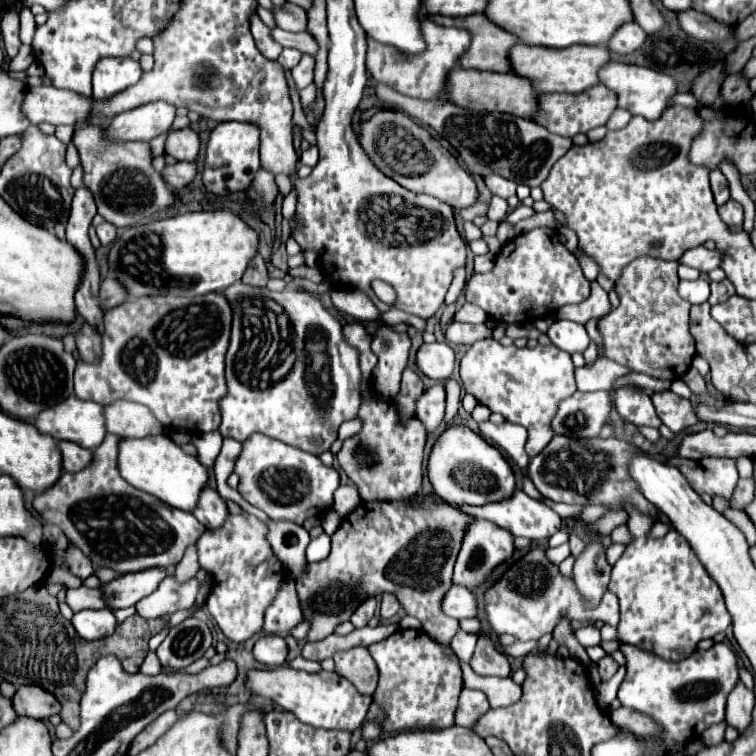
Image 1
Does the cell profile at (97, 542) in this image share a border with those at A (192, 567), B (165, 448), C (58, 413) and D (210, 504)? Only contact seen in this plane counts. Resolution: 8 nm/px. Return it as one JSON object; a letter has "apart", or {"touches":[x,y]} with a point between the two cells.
{"A":{"touches":[183,554]},"B":{"touches":[143,490]},"C":{"touches":[101,442]},"D":{"touches":[198,520]}}

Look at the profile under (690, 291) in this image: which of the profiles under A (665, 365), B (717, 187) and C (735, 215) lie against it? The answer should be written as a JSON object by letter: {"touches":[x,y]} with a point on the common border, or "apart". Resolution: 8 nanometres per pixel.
{"A":{"touches":[680,295]},"B":"apart","C":"apart"}

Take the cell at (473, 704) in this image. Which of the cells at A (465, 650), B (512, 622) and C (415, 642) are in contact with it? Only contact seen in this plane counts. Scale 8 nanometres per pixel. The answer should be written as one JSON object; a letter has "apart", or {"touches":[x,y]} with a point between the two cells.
{"A":"apart","B":"apart","C":{"touches":[457,706]}}

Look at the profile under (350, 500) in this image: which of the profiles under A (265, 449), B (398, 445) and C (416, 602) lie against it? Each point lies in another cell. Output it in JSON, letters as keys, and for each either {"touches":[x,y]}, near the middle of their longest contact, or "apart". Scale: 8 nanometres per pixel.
{"A":{"touches":[333,496]},"B":{"touches":[357,490]},"C":{"touches":[351,510]}}

